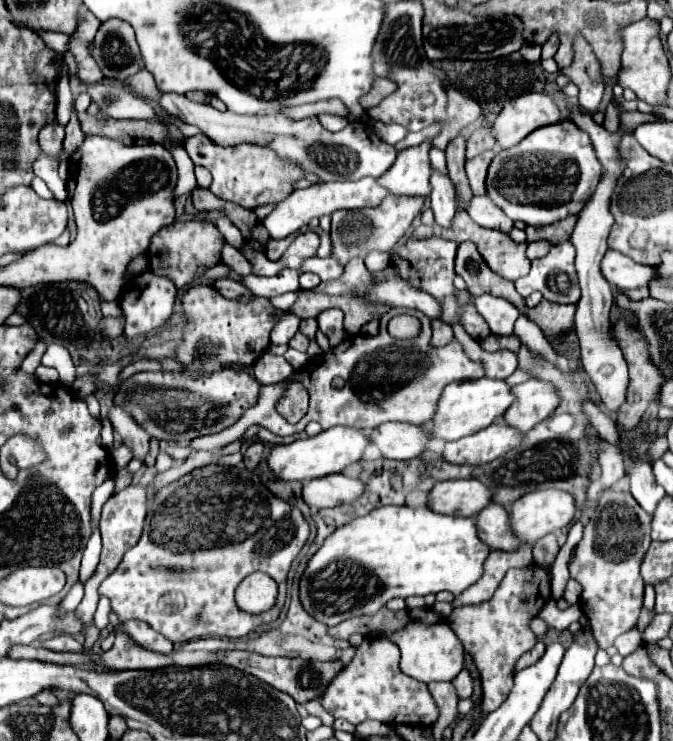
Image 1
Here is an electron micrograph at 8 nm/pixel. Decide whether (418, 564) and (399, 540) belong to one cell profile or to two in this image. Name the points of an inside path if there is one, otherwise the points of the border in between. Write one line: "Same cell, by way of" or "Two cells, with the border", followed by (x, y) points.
Same cell, by way of (412, 552)

